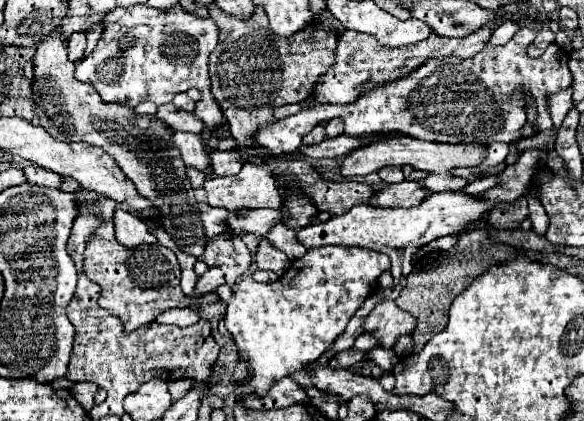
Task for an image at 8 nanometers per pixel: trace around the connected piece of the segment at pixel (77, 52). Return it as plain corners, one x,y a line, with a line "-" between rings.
82,32
72,34
68,38
68,58
72,62
78,62
78,60
82,60
84,50
86,50
86,34
82,34

